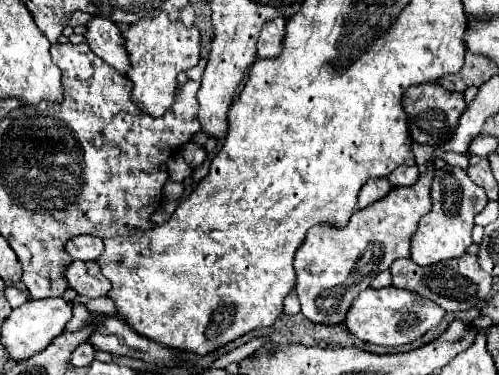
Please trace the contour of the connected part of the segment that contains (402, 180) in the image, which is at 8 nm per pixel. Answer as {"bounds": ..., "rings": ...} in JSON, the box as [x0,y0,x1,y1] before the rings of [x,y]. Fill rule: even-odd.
{"bounds":[388,166,420,186],"rings":[[[402,166],[402,168],[396,168],[388,176],[388,180],[390,180],[392,186],[410,186],[410,184],[414,184],[418,180],[418,174],[420,174],[418,166],[410,166],[410,168]]]}

